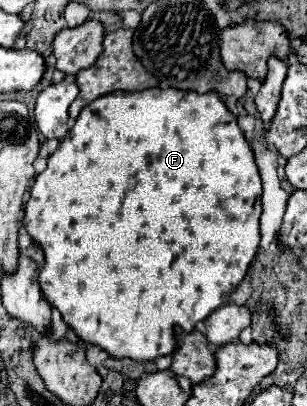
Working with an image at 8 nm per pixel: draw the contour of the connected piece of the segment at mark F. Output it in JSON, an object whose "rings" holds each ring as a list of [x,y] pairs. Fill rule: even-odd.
{"rings":[[[148,88],[142,92],[106,94],[104,98],[90,102],[80,112],[72,132],[48,158],[46,170],[36,176],[36,184],[30,190],[30,198],[24,208],[24,228],[32,242],[44,250],[46,258],[46,264],[38,276],[44,300],[62,314],[62,320],[76,332],[80,340],[98,346],[116,360],[132,358],[138,362],[148,362],[156,360],[158,356],[170,356],[172,350],[176,350],[174,326],[180,326],[184,332],[192,332],[200,320],[208,318],[208,314],[212,314],[218,306],[226,304],[230,294],[244,280],[260,244],[260,198],[262,180],[254,162],[254,152],[244,140],[244,134],[236,124],[236,116],[228,112],[216,92],[198,94],[176,88]]]}

